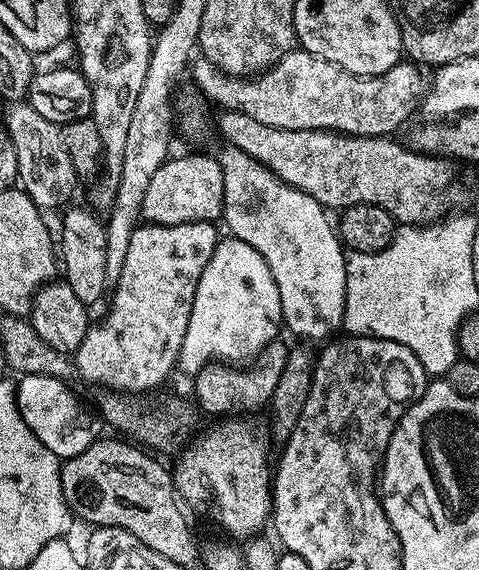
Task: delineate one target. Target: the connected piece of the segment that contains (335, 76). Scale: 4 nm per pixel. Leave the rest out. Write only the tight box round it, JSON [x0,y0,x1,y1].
[234,50,424,137]

